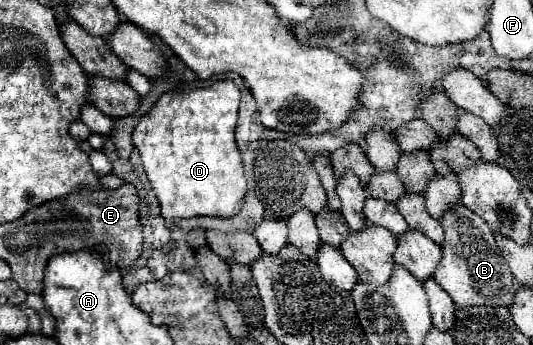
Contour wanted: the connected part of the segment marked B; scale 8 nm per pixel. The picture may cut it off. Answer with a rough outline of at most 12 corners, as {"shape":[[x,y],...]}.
{"shape":[[461,202],[437,284],[457,306],[509,306],[517,280],[487,222]]}

